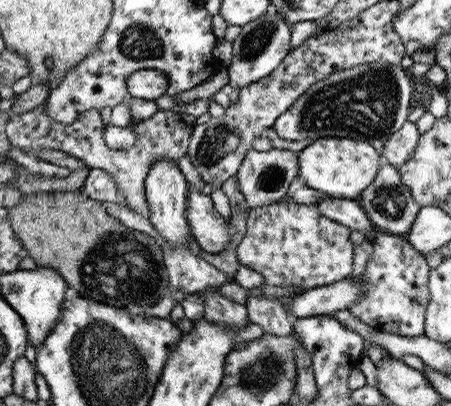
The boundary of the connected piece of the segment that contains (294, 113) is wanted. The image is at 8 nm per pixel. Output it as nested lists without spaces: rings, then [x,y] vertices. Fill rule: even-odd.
[[[386,62],[362,64],[353,70],[344,70],[314,83],[300,98],[297,98],[291,108],[274,120],[272,128],[284,140],[351,138],[369,142],[382,156],[386,140],[408,120],[410,98],[412,98],[412,78],[401,65]]]

